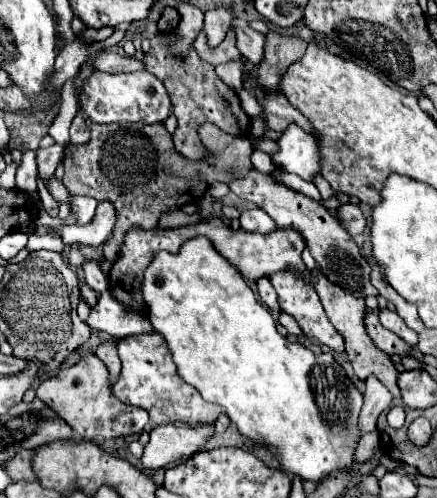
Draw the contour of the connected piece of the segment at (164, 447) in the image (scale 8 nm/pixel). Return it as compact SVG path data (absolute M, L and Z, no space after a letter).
M158 425L150 431L150 441L144 447L140 463L148 469L158 469L180 459L188 459L210 439L214 427L190 429L190 425Z

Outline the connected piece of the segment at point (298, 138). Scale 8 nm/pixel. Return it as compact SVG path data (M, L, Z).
M290 125L278 139L280 151L272 155L272 161L288 173L296 173L306 181L314 181L320 173L318 143L310 133L304 133L298 125Z

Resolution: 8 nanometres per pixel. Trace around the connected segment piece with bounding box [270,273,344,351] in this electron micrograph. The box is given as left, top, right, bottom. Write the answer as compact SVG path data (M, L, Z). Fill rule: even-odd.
M274 273L270 281L278 293L282 311L296 319L306 337L332 351L344 351L344 339L328 321L314 287L304 285L300 277L292 273Z

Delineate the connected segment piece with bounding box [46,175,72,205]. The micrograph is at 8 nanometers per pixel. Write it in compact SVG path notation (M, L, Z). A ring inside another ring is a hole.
M52 175L52 177L48 179L46 189L50 191L50 195L52 195L58 203L68 203L68 205L70 205L72 195L70 195L70 191L64 187L64 183L62 183L60 179L56 179L56 175Z

